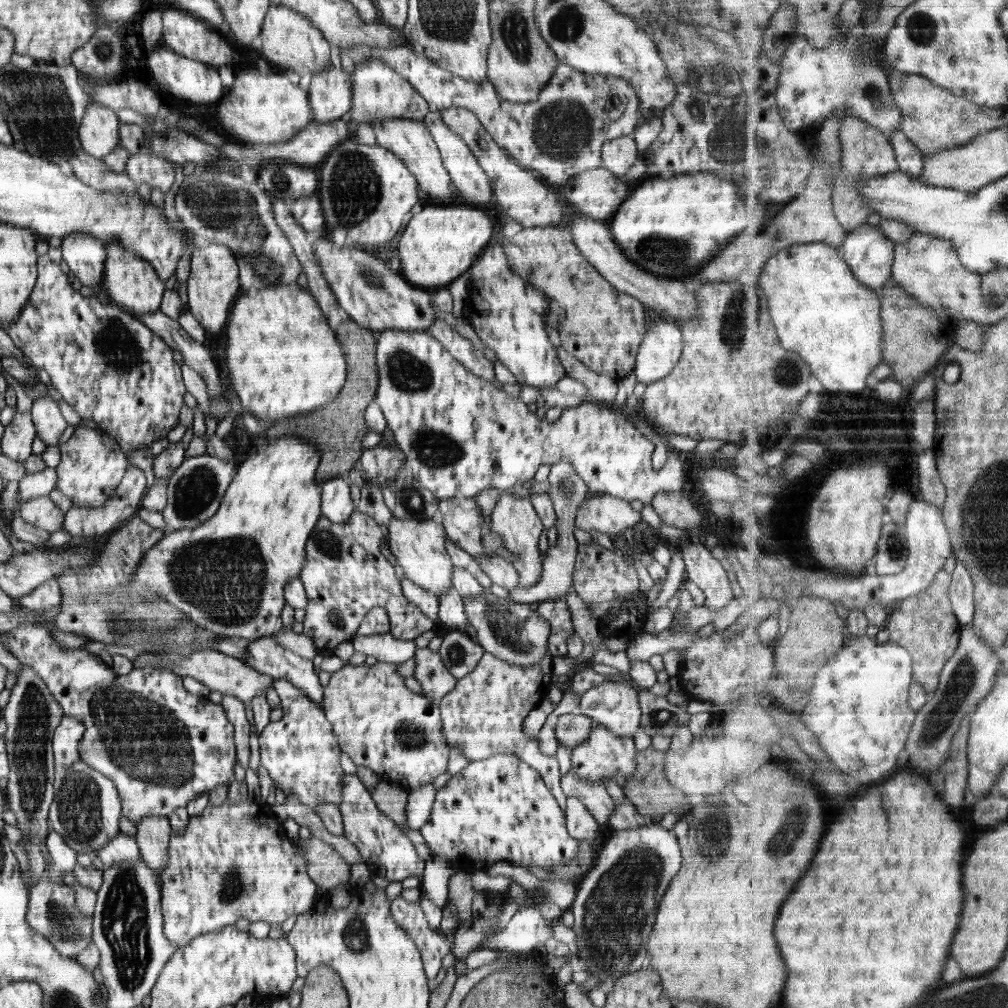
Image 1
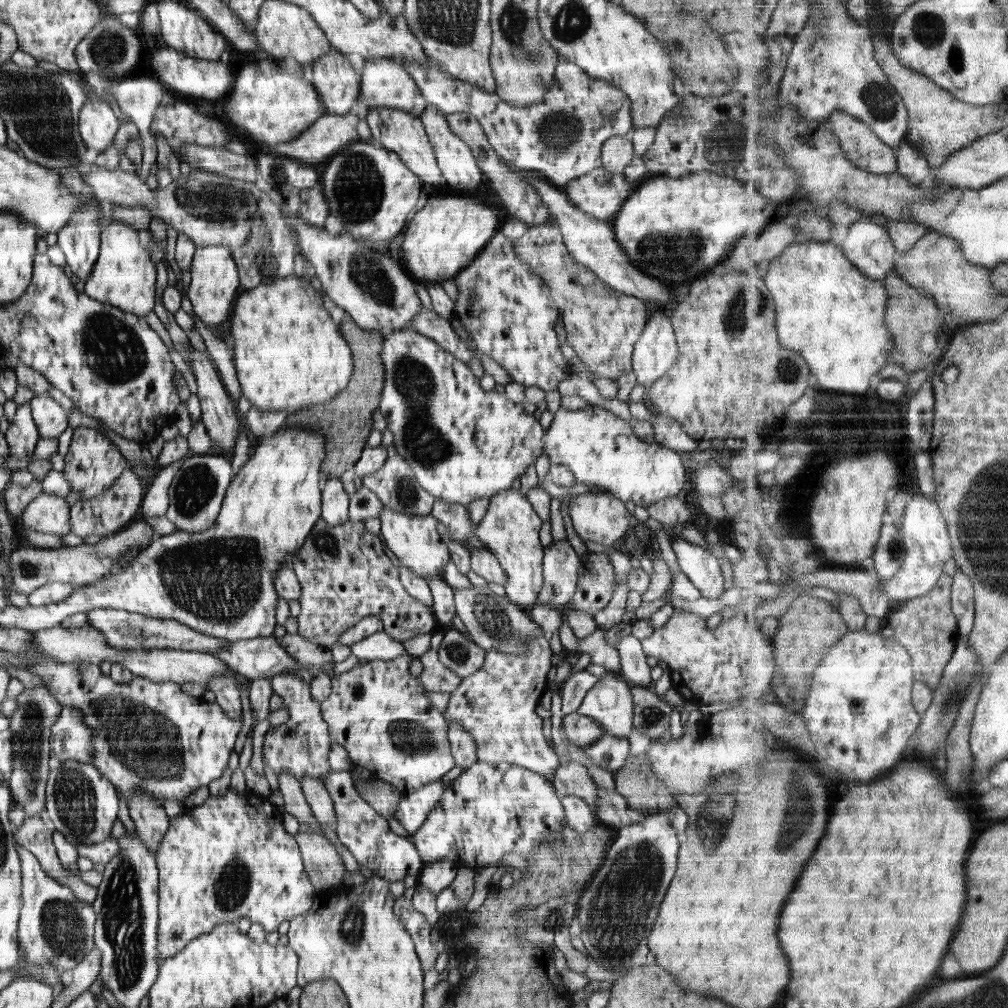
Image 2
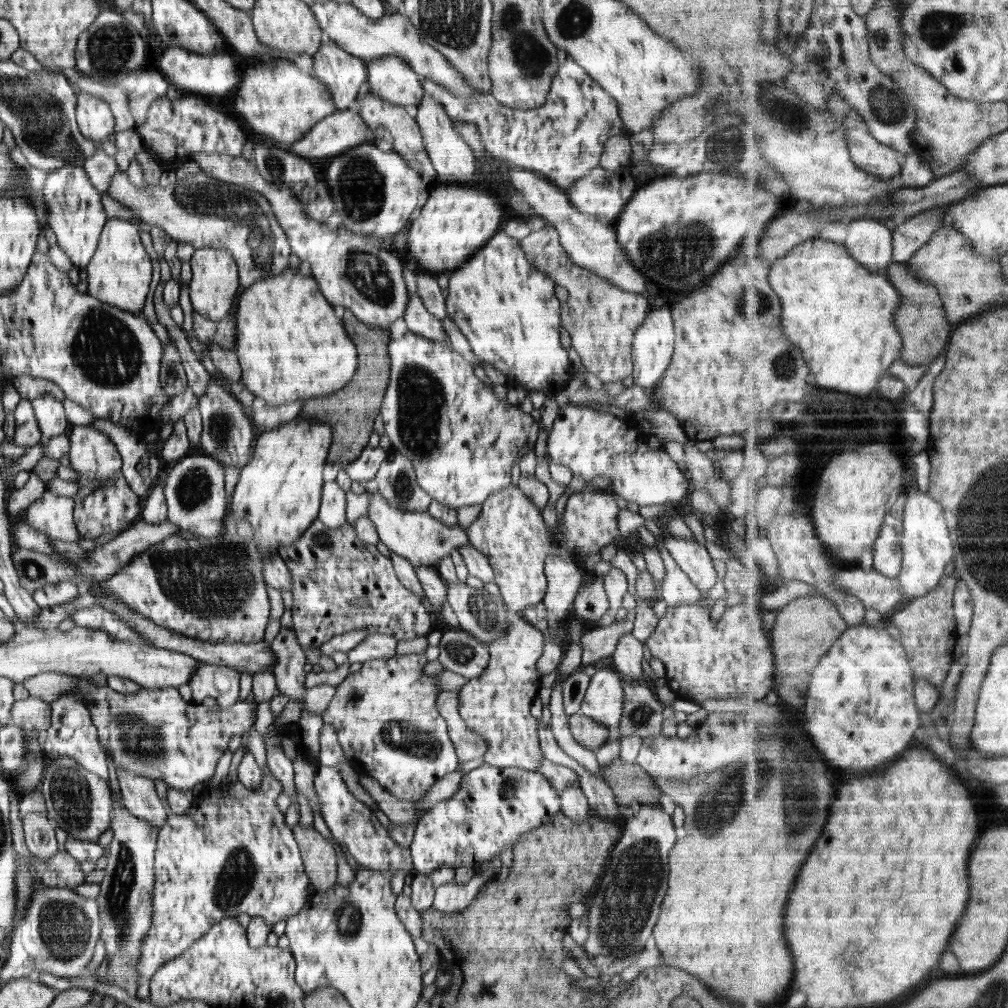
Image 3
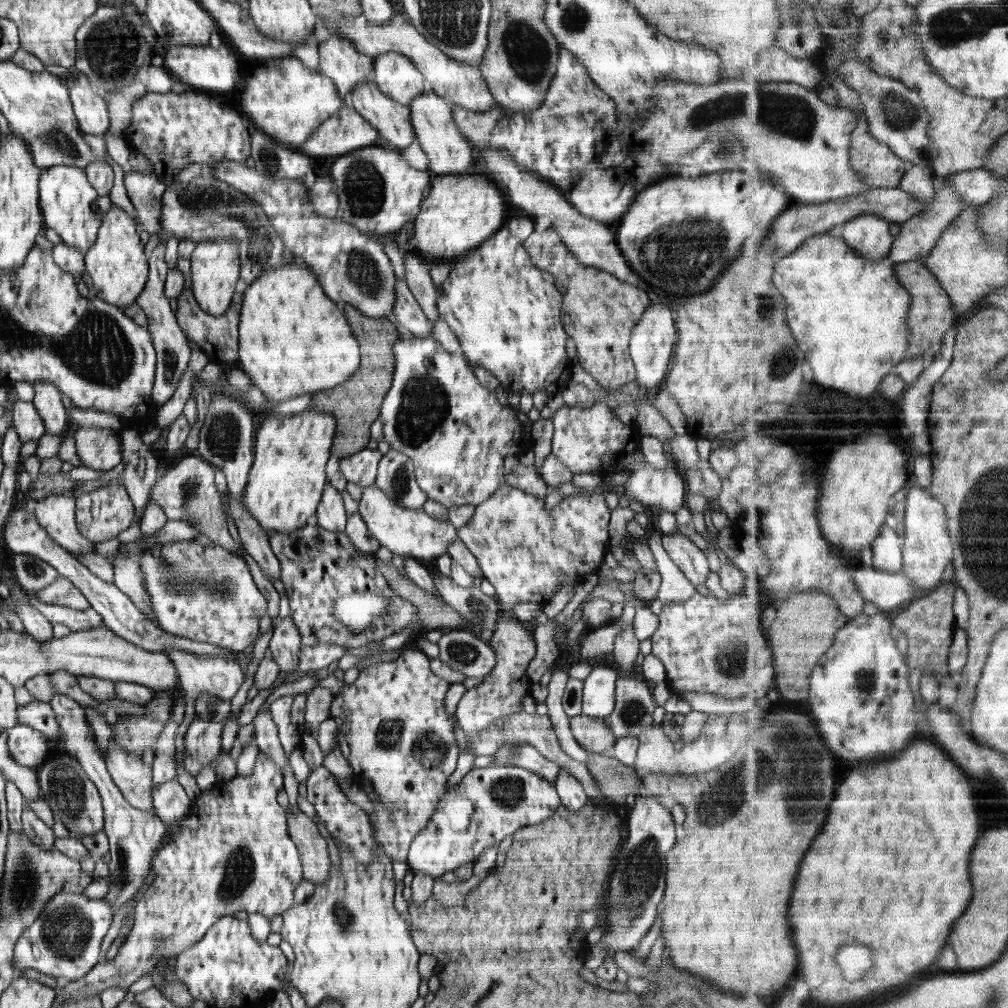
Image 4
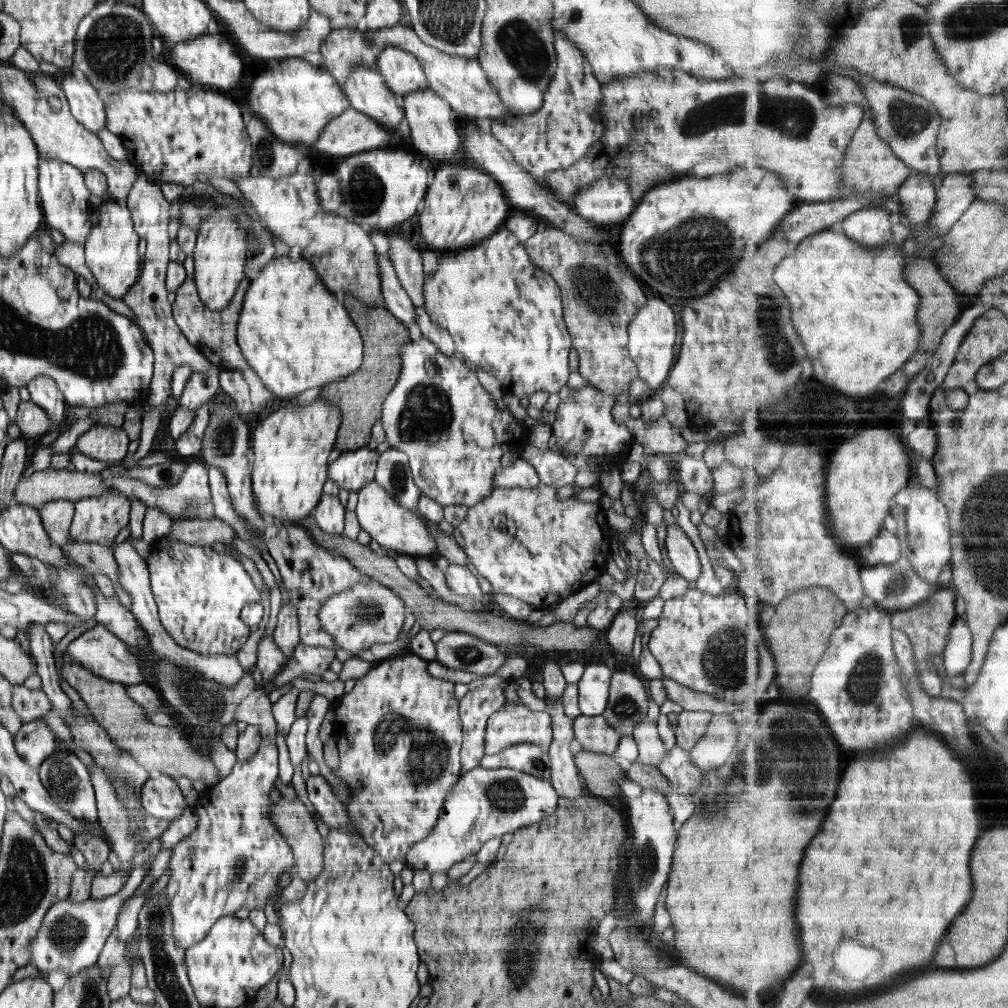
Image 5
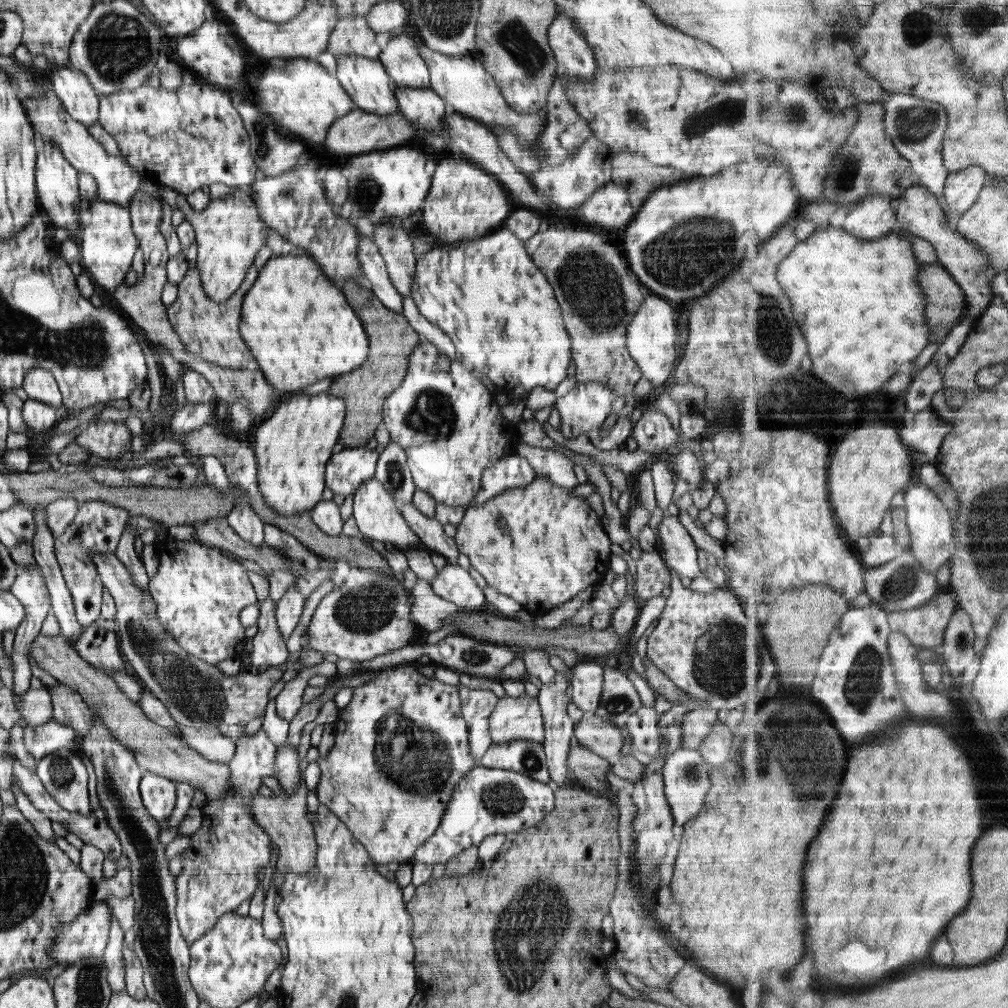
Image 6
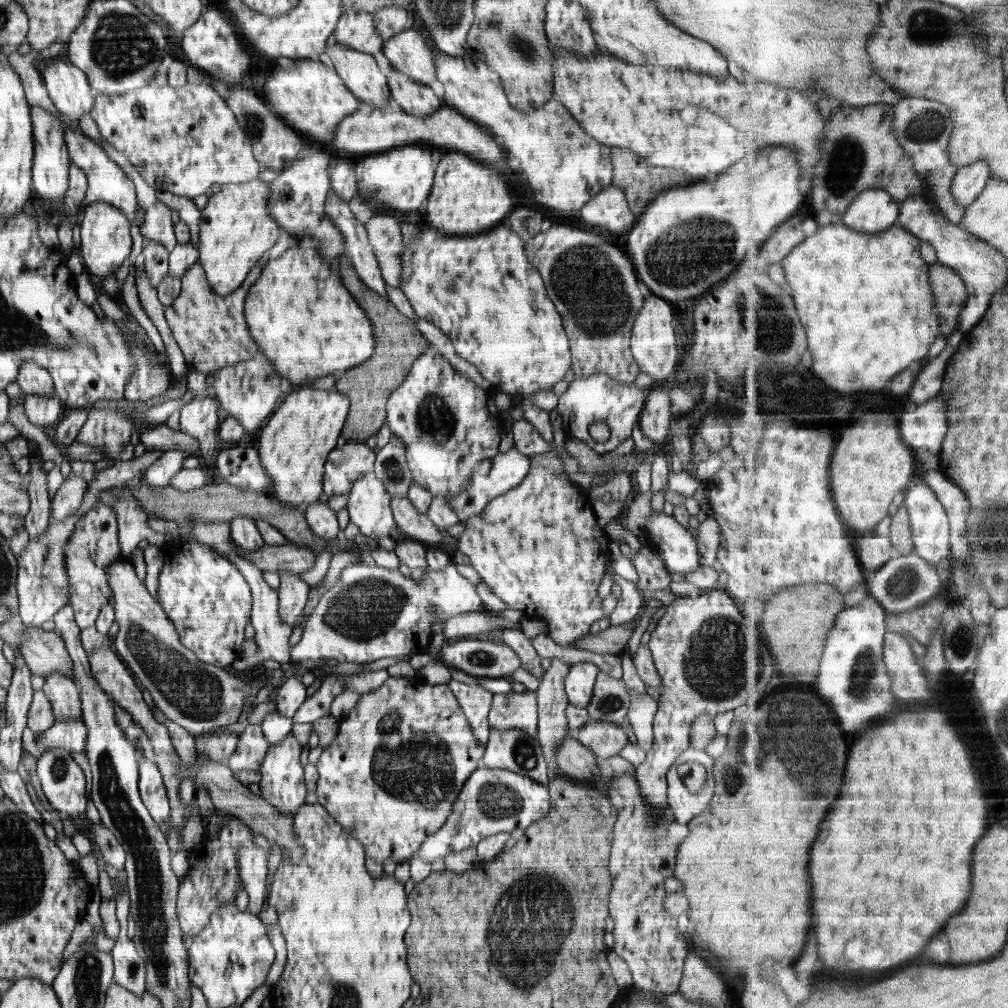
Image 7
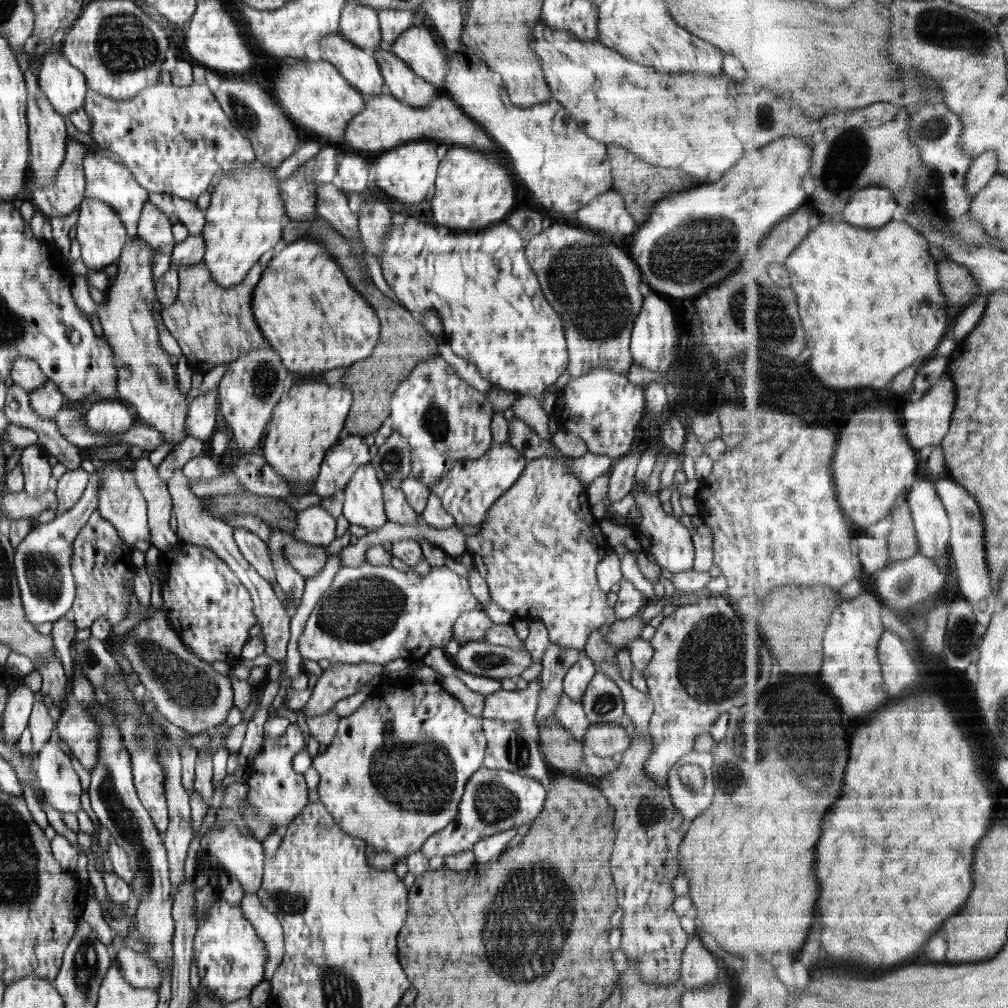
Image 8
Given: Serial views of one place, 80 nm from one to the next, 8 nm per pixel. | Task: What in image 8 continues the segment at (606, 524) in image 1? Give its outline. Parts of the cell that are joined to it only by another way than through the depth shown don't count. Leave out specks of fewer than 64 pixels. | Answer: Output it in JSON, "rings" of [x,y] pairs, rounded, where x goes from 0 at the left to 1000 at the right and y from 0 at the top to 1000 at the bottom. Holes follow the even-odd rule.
{"rings":[[[539,450],[531,455],[523,456],[520,468],[516,470],[516,474],[512,476],[512,480],[500,489],[486,503],[482,516],[474,520],[477,523],[476,529],[468,532],[463,532],[462,546],[469,554],[469,562],[480,572],[485,583],[487,595],[492,598],[498,605],[505,607],[512,614],[521,614],[524,616],[535,615],[545,627],[545,634],[548,638],[557,641],[558,643],[573,644],[579,646],[582,639],[582,633],[586,627],[593,625],[600,619],[606,620],[612,613],[610,605],[603,600],[600,588],[595,582],[591,571],[592,560],[599,554],[599,551],[606,546],[607,542],[601,536],[596,527],[594,516],[586,509],[586,501],[584,500],[581,481],[577,480],[569,469],[557,457],[554,457],[550,451]]]}

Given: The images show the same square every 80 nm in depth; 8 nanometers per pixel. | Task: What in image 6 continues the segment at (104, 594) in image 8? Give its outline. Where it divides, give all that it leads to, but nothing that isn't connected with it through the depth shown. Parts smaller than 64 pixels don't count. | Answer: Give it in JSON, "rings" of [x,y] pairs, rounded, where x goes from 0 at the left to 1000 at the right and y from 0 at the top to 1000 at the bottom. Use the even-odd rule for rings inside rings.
{"rings":[[[93,496],[79,499],[76,511],[55,537],[55,551],[74,601],[76,617],[80,622],[90,621],[101,609],[100,594],[104,583],[92,557],[92,548],[98,550],[114,548],[129,510],[125,504],[105,497]]]}

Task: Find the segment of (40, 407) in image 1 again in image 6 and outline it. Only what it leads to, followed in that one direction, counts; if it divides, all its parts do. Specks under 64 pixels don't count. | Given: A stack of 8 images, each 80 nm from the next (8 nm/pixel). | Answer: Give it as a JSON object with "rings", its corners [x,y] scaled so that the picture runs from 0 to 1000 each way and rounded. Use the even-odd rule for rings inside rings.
{"rings":[[[32,365],[24,373],[23,383],[28,396],[42,398],[46,403],[58,407],[63,402],[62,390],[55,379],[54,373],[44,365]]]}

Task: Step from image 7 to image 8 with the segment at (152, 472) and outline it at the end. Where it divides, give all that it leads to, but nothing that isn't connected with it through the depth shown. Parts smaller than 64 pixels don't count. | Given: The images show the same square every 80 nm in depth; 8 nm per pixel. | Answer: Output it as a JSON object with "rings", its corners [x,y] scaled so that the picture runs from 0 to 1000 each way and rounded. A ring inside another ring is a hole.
{"rings":[[[185,433],[155,463],[155,466],[157,466],[159,474],[163,476],[163,480],[167,482],[167,476],[169,476],[169,472],[173,472],[175,464],[182,463],[188,456],[203,449],[206,449],[206,442],[203,442],[201,437]]]}

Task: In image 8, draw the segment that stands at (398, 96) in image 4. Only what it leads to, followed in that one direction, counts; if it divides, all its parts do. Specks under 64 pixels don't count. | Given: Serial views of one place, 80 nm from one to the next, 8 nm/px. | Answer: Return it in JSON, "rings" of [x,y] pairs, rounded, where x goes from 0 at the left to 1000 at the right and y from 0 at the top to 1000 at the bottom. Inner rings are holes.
{"rings":[[[407,27],[393,39],[387,51],[421,79],[430,84],[440,83],[444,73],[444,56],[425,28]]]}

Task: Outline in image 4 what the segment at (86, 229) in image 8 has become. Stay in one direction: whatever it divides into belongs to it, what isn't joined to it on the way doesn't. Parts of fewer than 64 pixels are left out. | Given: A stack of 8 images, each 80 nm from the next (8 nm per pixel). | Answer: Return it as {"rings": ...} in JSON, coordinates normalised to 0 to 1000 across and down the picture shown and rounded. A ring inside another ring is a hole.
{"rings":[[[112,204],[102,212],[95,238],[84,252],[84,268],[91,293],[107,302],[119,306],[129,304],[141,290],[148,269],[143,243],[131,214],[119,205]]]}

